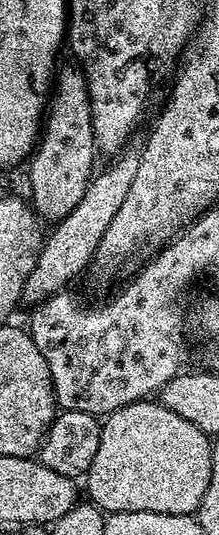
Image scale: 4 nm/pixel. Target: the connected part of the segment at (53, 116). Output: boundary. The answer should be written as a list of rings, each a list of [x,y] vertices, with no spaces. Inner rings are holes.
[[[73,68],[57,74],[40,140],[28,158],[28,166],[30,165],[28,197],[34,212],[46,223],[64,220],[72,211],[72,207],[76,207],[76,203],[84,199],[84,191],[92,180],[90,168],[94,165],[94,157],[96,158],[86,79],[82,75],[81,68]]]

